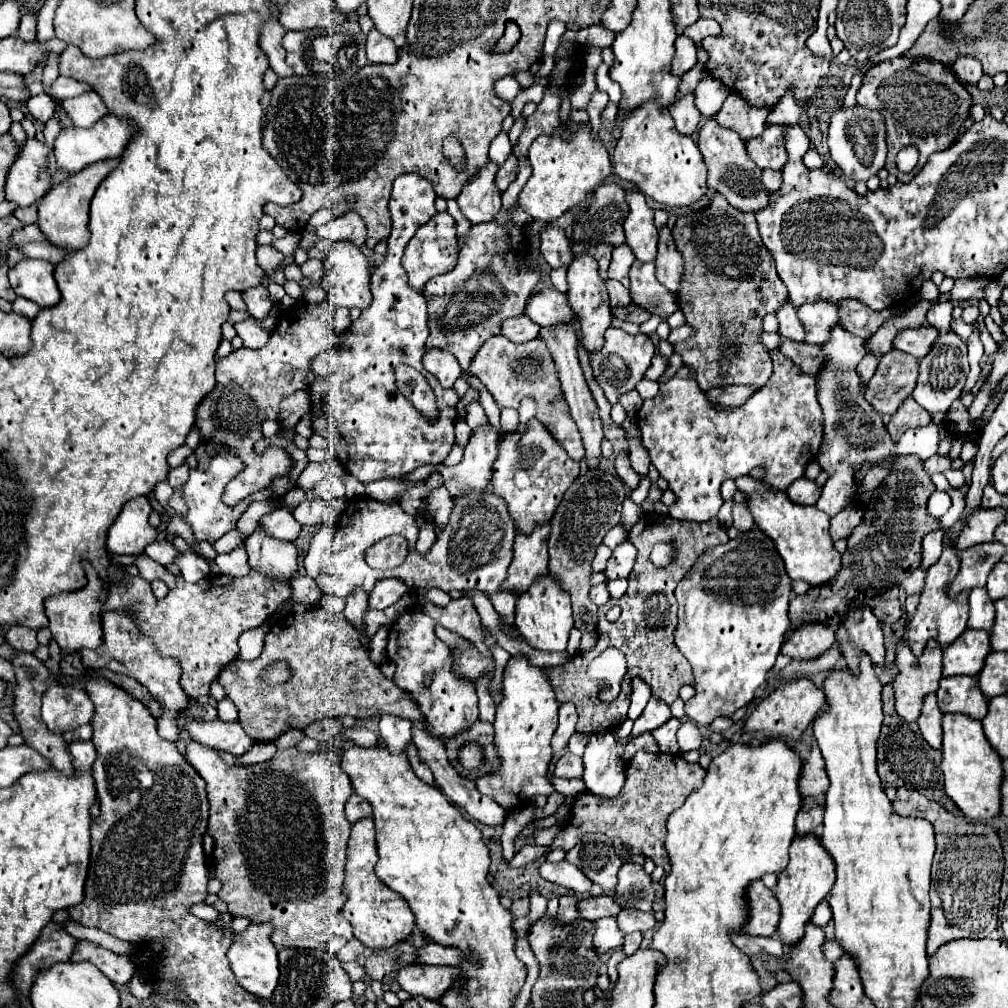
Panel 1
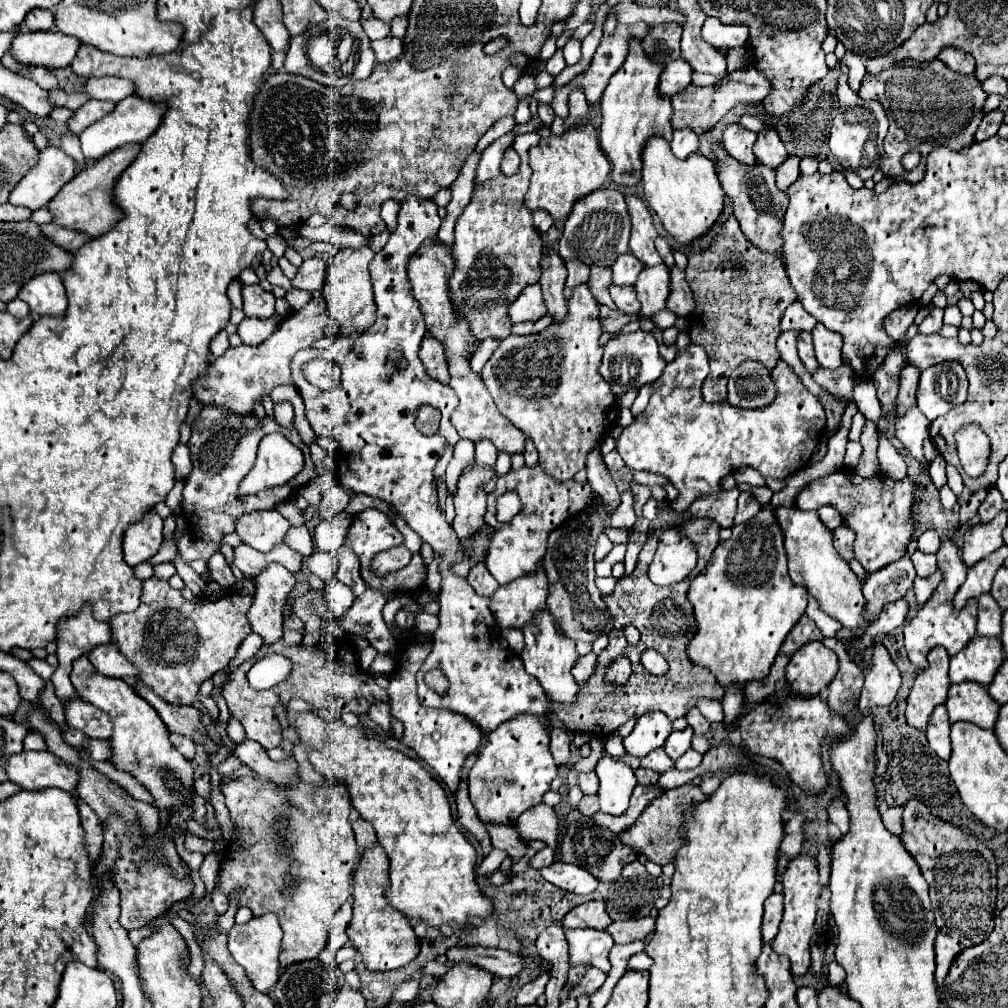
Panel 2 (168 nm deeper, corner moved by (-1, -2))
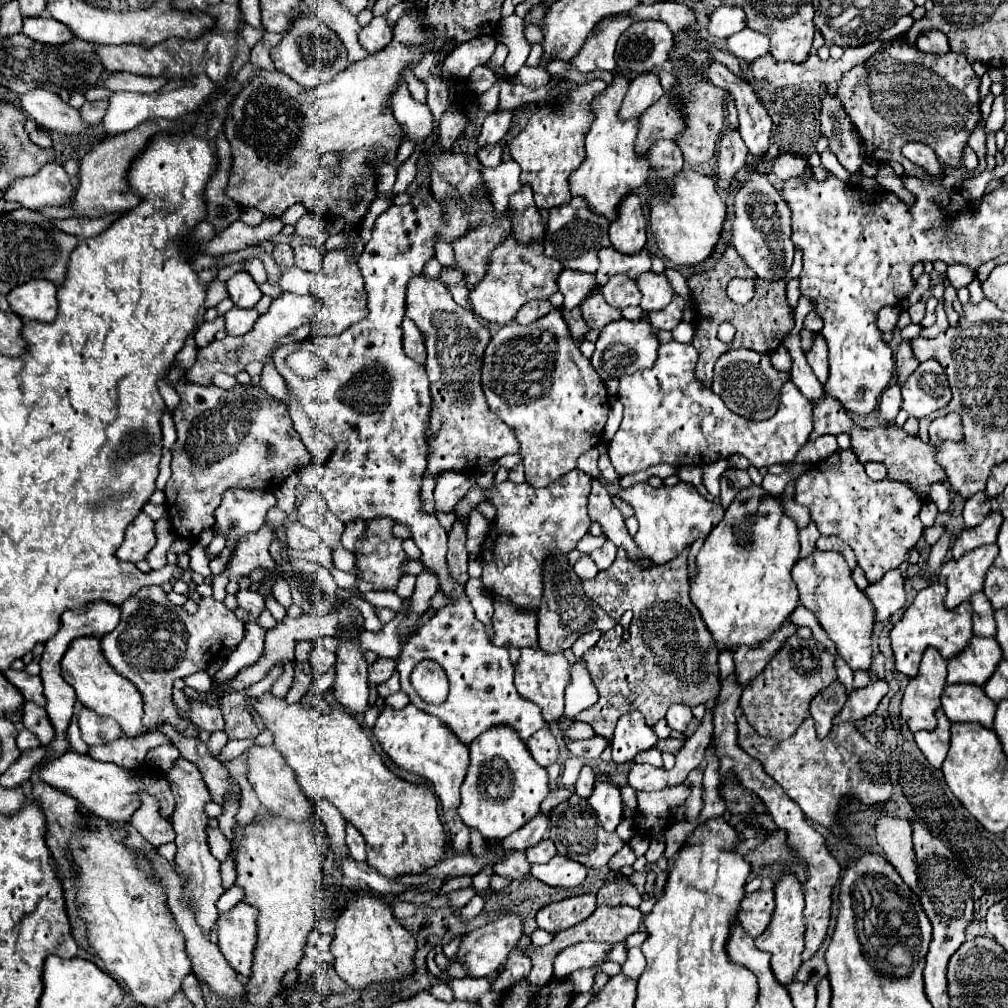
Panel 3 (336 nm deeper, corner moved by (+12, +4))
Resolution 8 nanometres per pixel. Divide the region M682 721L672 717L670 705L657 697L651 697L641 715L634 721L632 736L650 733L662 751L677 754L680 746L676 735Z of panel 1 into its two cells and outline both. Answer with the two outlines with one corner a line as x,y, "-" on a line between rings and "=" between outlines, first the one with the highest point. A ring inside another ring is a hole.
651,697
641,715
634,721
632,736
659,729
659,726
666,724
669,718
672,718
670,705
660,701
657,697
=
674,717
669,718
666,724
662,724
662,726
659,726
659,729
650,732
652,738
655,738
656,742
659,743
662,751
668,752
669,754
677,754
680,752
676,735
678,734
678,729
682,721
682,719

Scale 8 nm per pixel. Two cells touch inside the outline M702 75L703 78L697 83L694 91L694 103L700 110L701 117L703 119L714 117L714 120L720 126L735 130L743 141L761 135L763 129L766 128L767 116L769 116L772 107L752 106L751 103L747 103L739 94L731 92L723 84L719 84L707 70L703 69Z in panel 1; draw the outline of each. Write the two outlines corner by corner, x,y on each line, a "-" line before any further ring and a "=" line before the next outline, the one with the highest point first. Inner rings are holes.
703,69
702,75
703,78
695,87
694,103
700,110
701,117
708,119
715,117
715,114
721,110
731,90
719,84
707,70
=
731,92
721,110
715,114
714,120
720,126
735,130
740,139
746,141
748,138
761,135
766,128
767,116
771,110
770,106
752,106
739,94

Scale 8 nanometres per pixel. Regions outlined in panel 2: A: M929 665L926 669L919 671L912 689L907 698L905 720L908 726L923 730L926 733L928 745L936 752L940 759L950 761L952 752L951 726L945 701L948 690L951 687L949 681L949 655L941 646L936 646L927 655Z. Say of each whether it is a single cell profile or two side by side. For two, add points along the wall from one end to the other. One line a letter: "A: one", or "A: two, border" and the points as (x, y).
A: two, border (944, 705), (940, 704), (931, 713), (925, 730)

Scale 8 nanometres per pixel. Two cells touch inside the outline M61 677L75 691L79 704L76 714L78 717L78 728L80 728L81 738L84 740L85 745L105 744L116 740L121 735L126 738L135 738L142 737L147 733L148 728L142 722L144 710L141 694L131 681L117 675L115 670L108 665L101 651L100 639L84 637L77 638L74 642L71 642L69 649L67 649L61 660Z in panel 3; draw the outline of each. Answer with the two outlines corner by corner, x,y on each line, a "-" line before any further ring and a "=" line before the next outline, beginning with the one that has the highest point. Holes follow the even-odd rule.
84,637
71,642
61,660
61,677
74,689
79,705
115,721
124,737
142,737
147,733
148,728
142,722
144,710
141,694
131,681
117,675
108,665
101,651
100,639
=
77,706
78,728
85,745
105,744
119,738
120,726
109,718
99,716
87,706

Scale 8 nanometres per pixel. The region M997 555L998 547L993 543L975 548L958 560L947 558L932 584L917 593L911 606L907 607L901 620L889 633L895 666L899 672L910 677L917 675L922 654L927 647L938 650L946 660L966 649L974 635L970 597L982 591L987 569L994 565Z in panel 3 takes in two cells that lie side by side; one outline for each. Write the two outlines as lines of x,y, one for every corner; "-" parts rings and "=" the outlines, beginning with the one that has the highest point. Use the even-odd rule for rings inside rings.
993,543
975,548
958,560
947,558
944,561
936,579
946,587
946,608
956,608
962,602
970,601
971,595
982,591
987,569
994,565
997,555
998,547
=
937,579
917,593
911,606
904,611
903,617
889,633
893,648
895,666
906,676
914,677
918,673
922,654
927,647
935,648
944,659
949,660
967,647
973,637
972,607
970,601
962,602
956,608
948,609
944,605
946,587

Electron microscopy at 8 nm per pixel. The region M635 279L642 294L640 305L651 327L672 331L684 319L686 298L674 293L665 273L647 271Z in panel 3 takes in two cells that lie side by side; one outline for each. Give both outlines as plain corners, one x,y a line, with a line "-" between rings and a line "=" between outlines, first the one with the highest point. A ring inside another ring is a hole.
647,271
638,274
634,279
640,294
642,294
640,305
645,314
661,310
671,303
674,290
669,285
665,273
655,274
655,272
=
674,293
674,296
669,305
661,310
650,311
645,314
651,327
661,329
663,331
672,331
677,324
684,319
684,309
686,298
680,294

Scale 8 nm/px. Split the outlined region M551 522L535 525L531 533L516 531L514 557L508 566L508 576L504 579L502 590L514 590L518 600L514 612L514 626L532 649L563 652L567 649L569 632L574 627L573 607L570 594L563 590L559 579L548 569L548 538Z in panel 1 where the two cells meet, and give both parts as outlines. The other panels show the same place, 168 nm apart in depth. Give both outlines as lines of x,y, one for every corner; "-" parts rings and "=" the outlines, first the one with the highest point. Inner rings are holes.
550,521
535,525
529,534
516,531
514,557
508,566
508,576
504,579
502,590
514,590
518,595
526,593
535,578
547,573
550,532
=
549,570
535,578
526,593
518,595
513,624
532,649
554,652
563,652
567,649
569,632
574,627
571,598
561,587
559,579
550,574

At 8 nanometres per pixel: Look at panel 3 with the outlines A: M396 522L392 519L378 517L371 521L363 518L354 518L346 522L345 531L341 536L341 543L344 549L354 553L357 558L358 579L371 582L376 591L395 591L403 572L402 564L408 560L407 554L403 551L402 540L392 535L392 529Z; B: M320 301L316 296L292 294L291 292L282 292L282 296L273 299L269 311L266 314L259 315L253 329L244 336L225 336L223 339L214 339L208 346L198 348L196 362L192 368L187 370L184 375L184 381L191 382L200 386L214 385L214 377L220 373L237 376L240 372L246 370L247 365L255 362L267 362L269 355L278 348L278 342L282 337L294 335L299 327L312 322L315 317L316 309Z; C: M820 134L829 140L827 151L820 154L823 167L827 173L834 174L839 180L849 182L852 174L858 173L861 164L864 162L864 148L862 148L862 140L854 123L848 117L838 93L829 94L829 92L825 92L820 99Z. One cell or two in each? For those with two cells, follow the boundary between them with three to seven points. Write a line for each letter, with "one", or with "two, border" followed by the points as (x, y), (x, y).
A: two, border (368, 521), (366, 523), (366, 537), (356, 545), (354, 552)
B: one
C: two, border (826, 151), (831, 152), (852, 173)

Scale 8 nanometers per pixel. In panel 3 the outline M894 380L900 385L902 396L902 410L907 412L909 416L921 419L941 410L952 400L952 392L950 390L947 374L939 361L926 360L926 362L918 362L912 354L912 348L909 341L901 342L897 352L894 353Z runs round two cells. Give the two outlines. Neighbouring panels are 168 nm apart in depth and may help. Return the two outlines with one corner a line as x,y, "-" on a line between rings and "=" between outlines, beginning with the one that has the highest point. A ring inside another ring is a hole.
909,341
901,342
897,352
894,353
894,367
895,378
894,380
898,385
903,385
908,376
913,374
914,370
919,366
917,359
912,354
912,348
909,345
=
939,361
919,363
905,383
900,385
902,410
921,419
941,410
952,400
947,374

